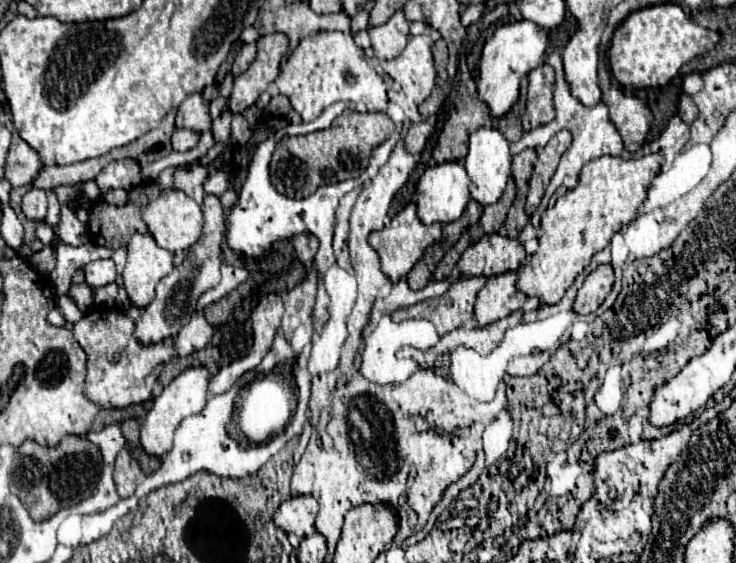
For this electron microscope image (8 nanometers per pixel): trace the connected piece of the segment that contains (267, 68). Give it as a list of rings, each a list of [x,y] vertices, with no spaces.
[[[270,33],[260,37],[256,47],[258,53],[254,63],[234,81],[230,95],[230,107],[234,113],[242,113],[246,107],[254,105],[258,95],[278,77],[280,59],[288,49],[288,37],[284,33]]]

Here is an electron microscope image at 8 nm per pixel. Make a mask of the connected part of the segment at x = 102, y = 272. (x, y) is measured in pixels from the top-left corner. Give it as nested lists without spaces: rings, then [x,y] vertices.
[[[100,259],[100,261],[92,261],[84,265],[84,273],[86,273],[86,283],[92,289],[96,289],[116,279],[116,265],[112,259]]]

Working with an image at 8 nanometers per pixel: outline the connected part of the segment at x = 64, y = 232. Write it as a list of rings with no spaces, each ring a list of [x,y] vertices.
[[[62,207],[60,223],[56,225],[56,237],[68,245],[84,245],[90,241],[90,235],[86,233],[86,225],[76,219],[76,215],[70,211],[70,207]]]

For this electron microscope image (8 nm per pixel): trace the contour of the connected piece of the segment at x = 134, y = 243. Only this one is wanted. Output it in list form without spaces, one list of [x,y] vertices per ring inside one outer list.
[[[150,233],[132,235],[128,243],[128,261],[122,277],[134,305],[146,307],[154,299],[154,289],[158,281],[174,269],[172,259],[174,253],[158,247]]]

